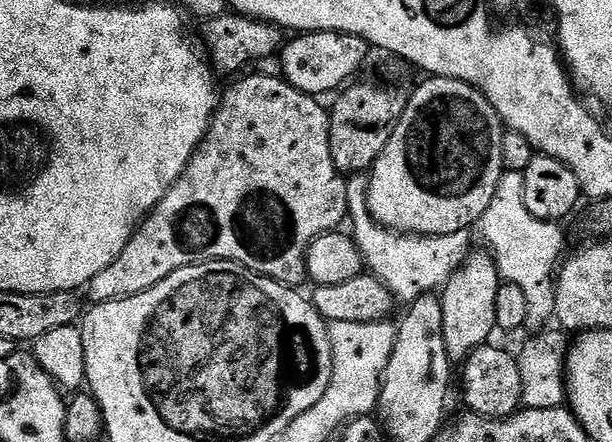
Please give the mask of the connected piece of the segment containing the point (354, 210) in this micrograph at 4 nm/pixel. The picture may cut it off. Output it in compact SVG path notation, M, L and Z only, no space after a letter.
M355 176L347 183L347 208L349 211L349 222L352 222L351 234L362 252L366 267L382 280L391 290L394 297L404 304L410 304L425 293L435 292L447 285L453 272L459 267L470 253L471 244L467 237L468 233L451 233L449 236L425 237L422 234L399 234L381 225L368 211L367 185L368 179L363 176Z

